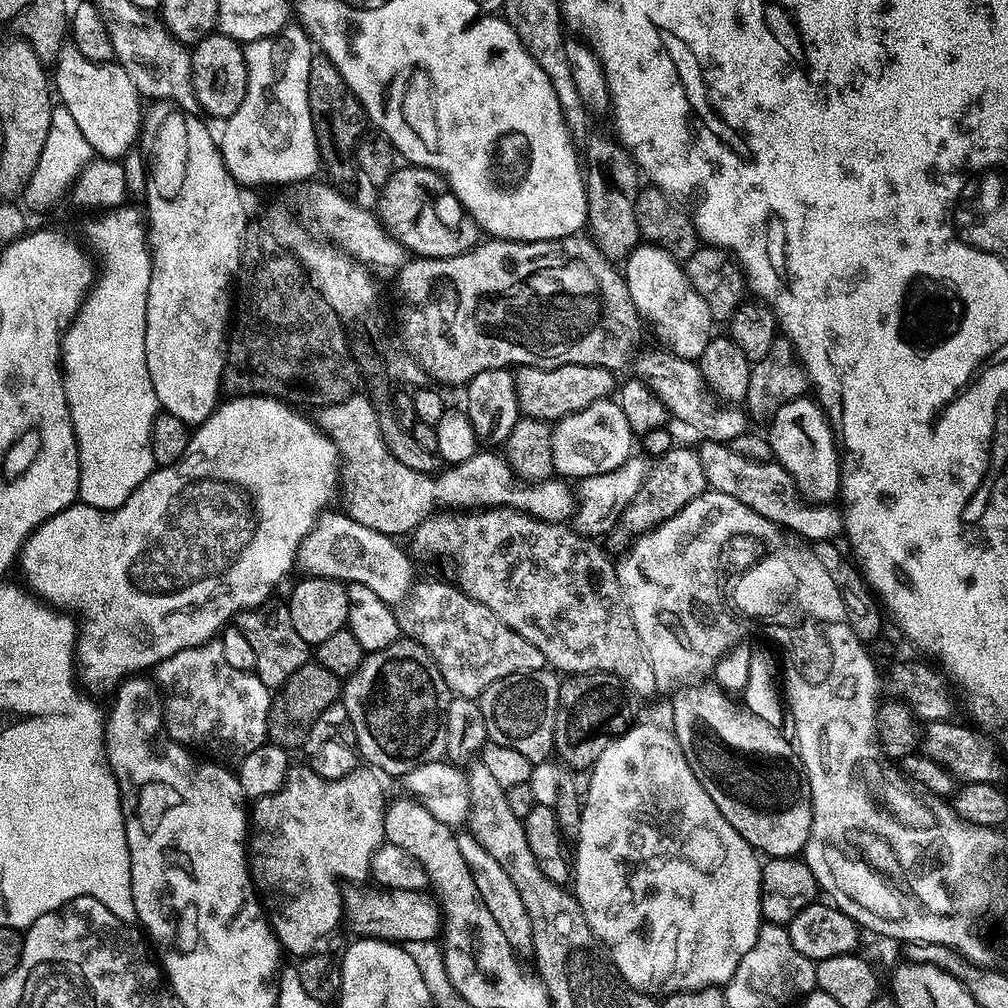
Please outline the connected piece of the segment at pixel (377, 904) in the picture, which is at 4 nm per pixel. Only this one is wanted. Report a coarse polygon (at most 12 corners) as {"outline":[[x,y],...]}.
{"outline":[[343,889],[343,923],[360,938],[435,941],[427,891]]}

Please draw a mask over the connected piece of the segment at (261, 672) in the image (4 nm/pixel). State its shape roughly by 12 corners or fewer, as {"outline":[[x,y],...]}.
{"outline":[[287,603],[236,613],[254,671],[281,688],[310,660]]}

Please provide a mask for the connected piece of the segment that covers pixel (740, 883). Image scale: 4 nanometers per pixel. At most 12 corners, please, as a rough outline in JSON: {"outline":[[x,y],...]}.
{"outline":[[667,727],[590,769],[574,895],[629,988],[727,984],[761,857]]}

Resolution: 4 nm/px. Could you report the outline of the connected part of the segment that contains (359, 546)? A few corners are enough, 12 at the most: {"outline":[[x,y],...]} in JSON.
{"outline":[[321,511],[300,541],[305,577],[400,604],[412,564],[393,537]]}

